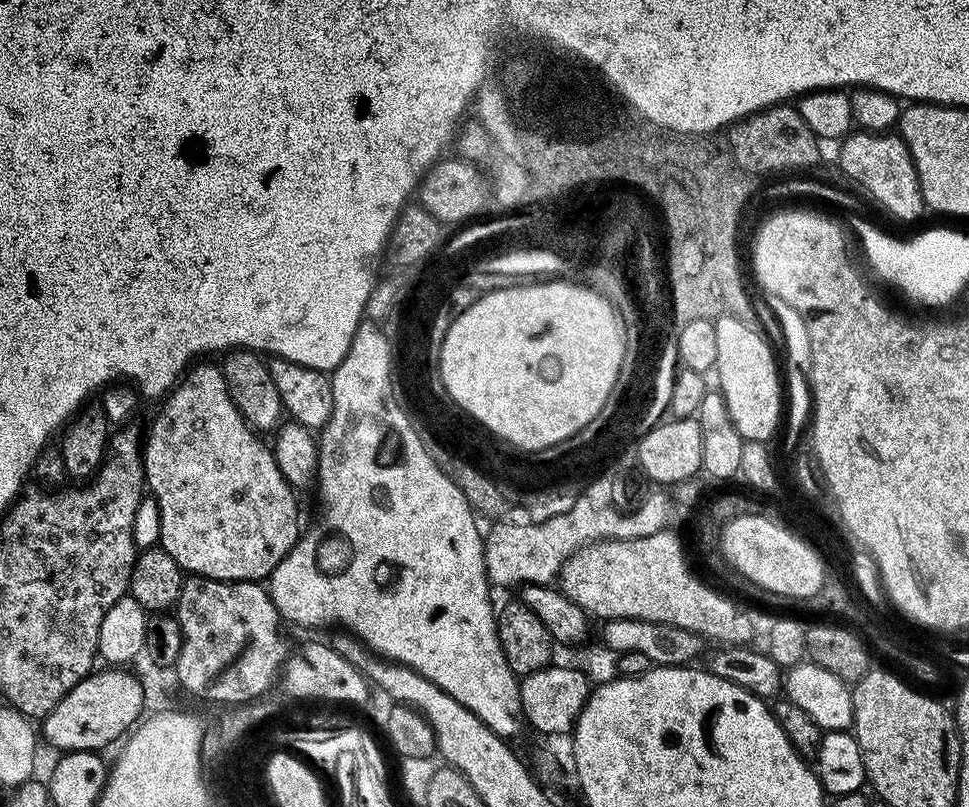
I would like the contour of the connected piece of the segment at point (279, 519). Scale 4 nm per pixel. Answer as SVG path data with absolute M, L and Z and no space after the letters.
M200 362L189 367L176 387L168 393L166 399L159 405L159 407L161 406L160 413L153 418L152 429L146 432L146 439L142 444L146 488L158 502L158 512L162 518L159 547L164 548L166 554L170 554L170 558L174 558L174 562L178 562L178 566L184 569L185 573L193 576L205 576L215 580L260 582L272 575L278 562L282 562L282 558L286 558L286 554L296 545L302 535L300 508L296 505L297 493L288 485L286 478L282 478L282 470L278 470L278 462L276 457L272 455L271 447L260 441L263 439L258 435L256 429L251 428L245 422L238 406L234 406L234 398L230 398L230 390L226 386L223 367L216 365L215 368L212 364L204 363L208 362Z

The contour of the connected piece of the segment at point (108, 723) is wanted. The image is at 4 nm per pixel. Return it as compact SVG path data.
M108 666L103 670L105 672L93 671L85 680L78 682L78 686L74 686L74 690L70 690L66 694L66 698L62 698L62 702L58 702L58 706L54 706L54 710L50 710L50 714L43 717L43 739L61 753L99 753L107 744L114 743L116 739L119 741L141 719L140 711L145 711L146 705L143 700L143 688L135 675L131 671L121 670L116 666Z

